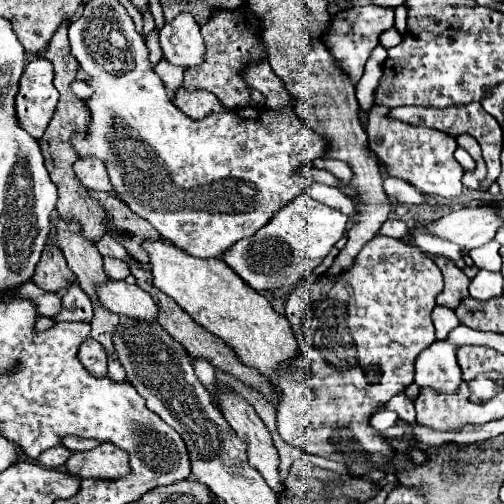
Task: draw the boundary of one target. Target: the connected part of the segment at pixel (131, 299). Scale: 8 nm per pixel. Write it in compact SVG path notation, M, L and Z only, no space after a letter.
M108 280L104 284L96 284L96 294L110 312L138 320L156 320L156 302L136 284L130 286L124 280Z

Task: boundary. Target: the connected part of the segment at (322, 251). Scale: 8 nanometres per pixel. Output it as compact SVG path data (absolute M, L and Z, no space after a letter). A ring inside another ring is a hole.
M310 194L296 196L282 208L264 228L254 236L236 242L226 254L224 262L256 292L270 292L292 286L312 274L312 270L326 258L334 244L344 236L348 218L334 208L316 202Z

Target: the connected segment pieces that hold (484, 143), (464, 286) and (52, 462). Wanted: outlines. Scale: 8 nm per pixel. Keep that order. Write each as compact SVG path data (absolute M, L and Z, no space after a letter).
M472 102L468 106L450 106L450 108L444 108L444 110L436 110L436 108L420 108L420 106L408 106L408 108L394 108L392 112L392 118L396 120L402 120L402 122L408 122L408 124L420 124L420 126L428 126L428 128L436 128L440 132L446 132L448 136L452 138L458 138L460 134L470 134L478 140L480 148L482 148L482 156L484 156L484 162L486 162L486 168L488 168L488 174L484 178L484 186L480 186L480 192L488 192L488 188L496 182L498 174L500 174L500 150L502 150L502 130L500 130L500 124L478 104L478 102Z
M436 258L436 266L444 274L444 290L438 294L436 304L454 310L468 296L470 278L448 258Z
M56 446L56 448L48 448L46 452L42 452L36 462L42 464L44 468L58 468L58 466L64 466L66 460L70 458L70 450L64 448L64 446Z

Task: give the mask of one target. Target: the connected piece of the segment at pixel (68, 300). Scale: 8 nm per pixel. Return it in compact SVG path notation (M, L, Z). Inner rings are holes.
M70 286L66 292L62 292L62 310L52 318L54 322L90 322L94 316L90 298L76 286Z

